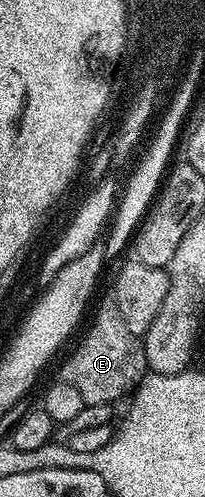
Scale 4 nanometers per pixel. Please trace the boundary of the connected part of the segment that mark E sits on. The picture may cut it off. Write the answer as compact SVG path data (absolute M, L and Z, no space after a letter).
M107 296L107 299L99 306L87 335L79 342L79 347L71 354L71 359L64 364L65 381L73 384L77 392L81 392L81 400L88 406L93 404L115 404L118 398L126 399L134 391L135 387L143 381L148 373L147 354L143 351L143 339L138 334L129 332L125 320L121 320L121 312L117 308L114 297Z

